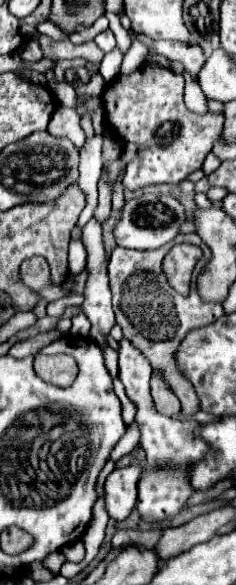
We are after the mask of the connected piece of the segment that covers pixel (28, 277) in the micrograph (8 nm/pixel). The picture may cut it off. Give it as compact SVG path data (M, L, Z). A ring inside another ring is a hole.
M32 256L32 258L22 262L22 266L20 266L20 280L32 292L40 294L40 300L46 302L46 304L70 296L70 292L64 286L52 284L48 262L42 256Z

